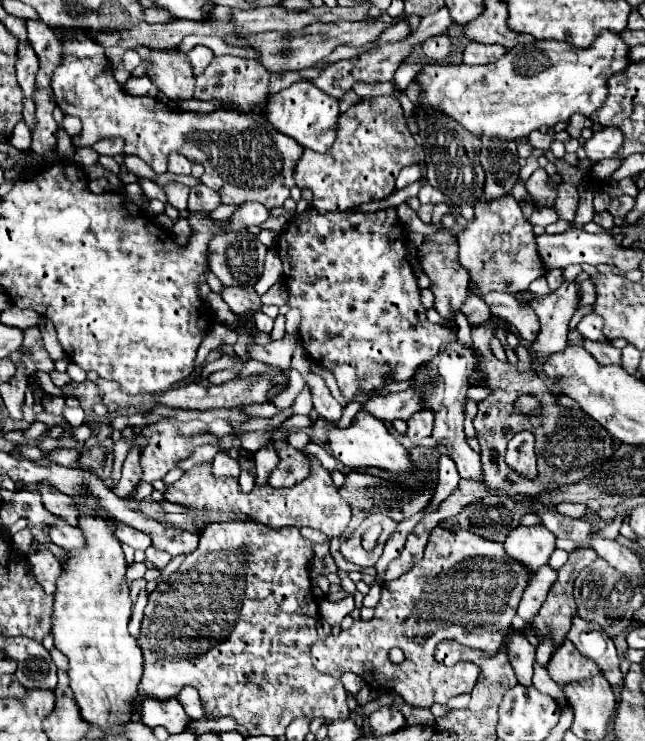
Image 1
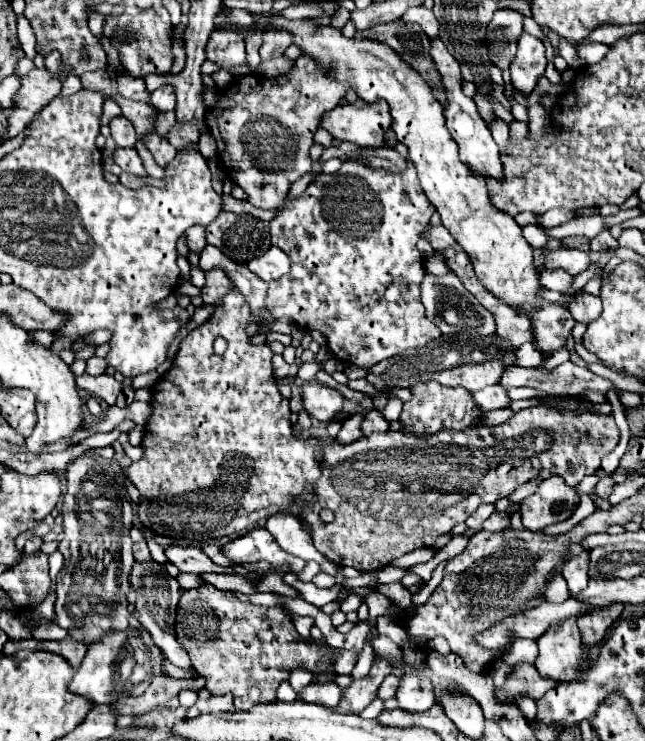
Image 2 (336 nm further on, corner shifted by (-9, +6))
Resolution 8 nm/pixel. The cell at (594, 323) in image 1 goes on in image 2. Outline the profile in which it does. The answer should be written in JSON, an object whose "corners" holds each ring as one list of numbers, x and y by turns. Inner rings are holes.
{"corners":[[541,268,539,270,539,284,543,288,555,290,555,292,567,292,571,288,571,276,565,274,565,270,561,270,561,268,557,268,557,270]]}

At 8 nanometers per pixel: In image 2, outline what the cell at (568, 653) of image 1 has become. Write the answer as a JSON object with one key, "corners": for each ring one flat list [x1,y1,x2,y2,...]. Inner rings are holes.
{"corners":[[611,604,607,608,595,608,595,610,579,616,577,624,579,624,583,644,587,644,589,648,599,646,599,642,605,638,607,630,621,616,621,612,623,612,623,604]]}

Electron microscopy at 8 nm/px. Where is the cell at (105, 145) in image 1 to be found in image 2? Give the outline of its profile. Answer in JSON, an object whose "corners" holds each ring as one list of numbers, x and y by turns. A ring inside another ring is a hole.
{"corners":[[125,116,113,118,109,122,109,128,111,128,111,136,117,142,117,146,135,146,137,134,135,134,133,124]]}

